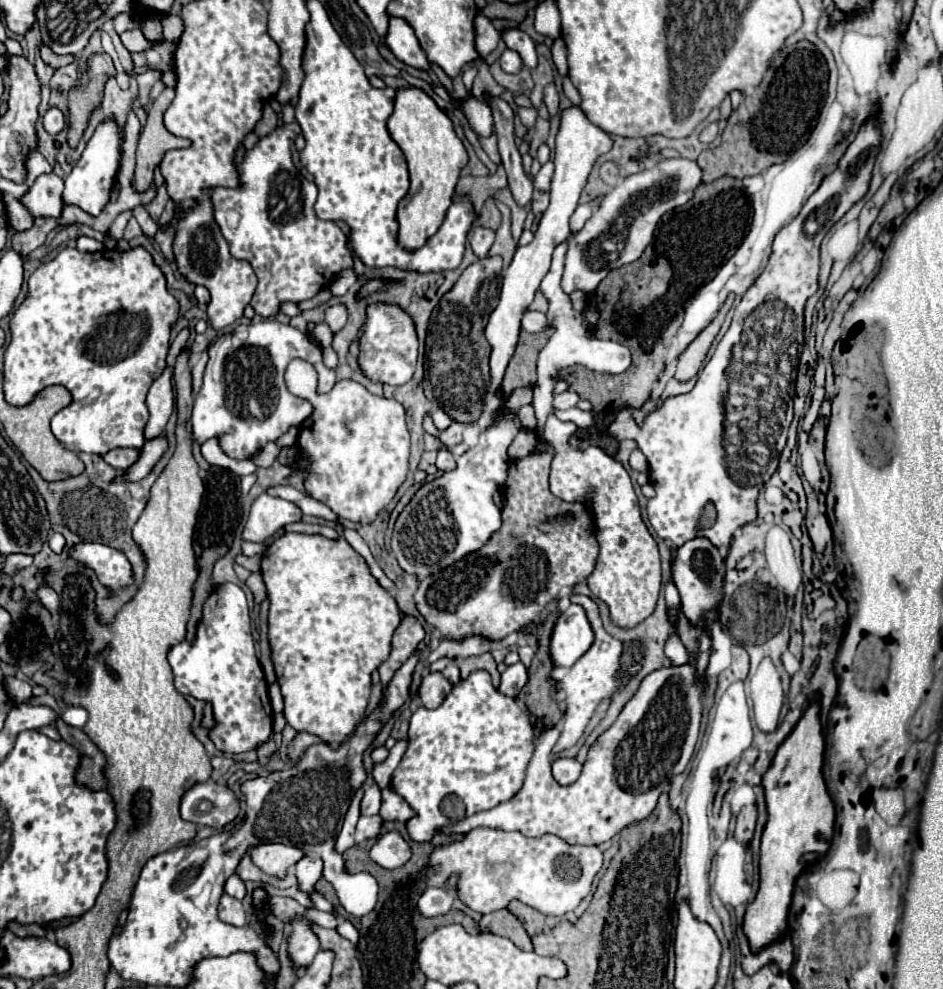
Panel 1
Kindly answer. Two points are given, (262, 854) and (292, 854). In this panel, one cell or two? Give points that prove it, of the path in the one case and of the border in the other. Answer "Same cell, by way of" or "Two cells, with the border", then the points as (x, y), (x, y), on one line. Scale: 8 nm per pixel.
Same cell, by way of (265, 861)

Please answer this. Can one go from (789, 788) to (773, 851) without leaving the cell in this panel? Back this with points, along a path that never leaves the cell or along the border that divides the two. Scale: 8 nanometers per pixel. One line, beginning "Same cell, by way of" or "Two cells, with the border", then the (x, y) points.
Same cell, by way of (785, 823)

